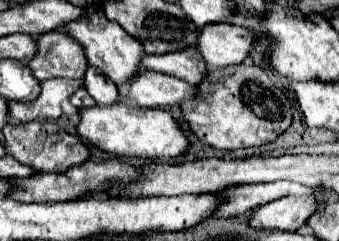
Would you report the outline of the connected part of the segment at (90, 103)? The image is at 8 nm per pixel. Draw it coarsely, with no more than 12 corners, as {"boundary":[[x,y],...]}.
{"boundary":[[84,87],[72,95],[70,103],[76,109],[94,107],[96,101]]}

